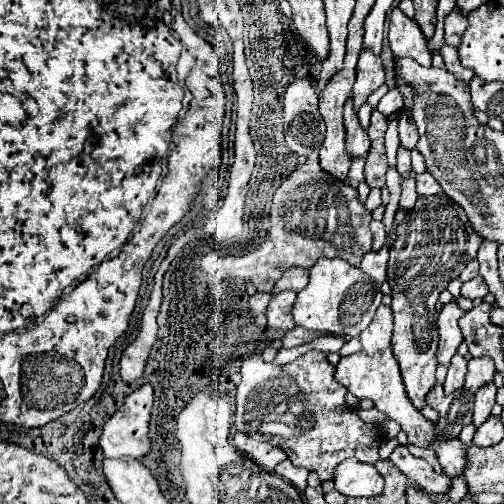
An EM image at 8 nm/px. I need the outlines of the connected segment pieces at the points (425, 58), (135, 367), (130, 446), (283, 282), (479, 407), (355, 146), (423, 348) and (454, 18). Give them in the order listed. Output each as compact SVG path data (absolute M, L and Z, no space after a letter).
M399 8L393 10L389 22L389 44L393 50L393 58L409 56L423 66L431 66L431 54L427 48L427 40L415 20L407 18Z
M166 256L161 262L157 274L155 274L155 284L153 284L149 304L147 304L147 308L143 312L143 318L141 318L141 330L139 330L137 338L125 348L125 352L121 356L121 362L119 362L121 378L127 384L135 382L143 374L149 350L151 350L151 346L153 346L153 342L157 338L155 318L157 318L157 312L159 312L159 306L161 306L161 282L163 282L163 274L168 270L172 261Z
M145 382L137 390L133 390L129 396L125 396L123 406L105 422L103 434L99 438L99 446L103 448L103 454L107 458L121 458L121 456L133 456L141 458L149 452L149 414L153 406L153 386Z
M291 268L291 272L283 274L277 280L277 284L273 286L273 294L281 292L281 290L295 290L295 292L299 292L305 286L307 286L307 270L303 270L303 268Z
M487 384L483 386L477 394L475 394L475 408L473 408L473 426L481 426L487 416L491 414L491 408L495 404L495 384Z
M351 98L345 104L343 120L345 120L345 130L347 130L347 136L345 136L347 154L353 160L355 158L365 158L367 152L369 152L369 136L367 136L367 132L361 128L361 124L357 120L357 114L355 114L355 110L351 106Z
M443 192L435 196L419 196L411 212L405 212L403 224L397 228L397 238L391 244L391 256L387 266L387 282L393 296L393 354L399 362L401 376L407 388L407 396L415 408L425 406L425 396L435 384L437 368L437 298L447 284L459 278L461 270L475 258L483 238L471 228L467 214L459 204L447 200Z
M455 8L447 18L445 18L445 44L459 48L463 32L467 28L467 18Z

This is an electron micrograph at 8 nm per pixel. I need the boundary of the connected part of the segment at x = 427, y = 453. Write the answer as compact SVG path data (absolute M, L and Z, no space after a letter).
M409 444L409 452L411 452L413 456L417 456L417 458L423 458L423 460L427 460L435 472L443 472L443 468L441 468L441 464L439 464L439 460L437 460L437 456L435 456L435 450L431 448L431 444L429 444L427 448L417 448L417 446Z

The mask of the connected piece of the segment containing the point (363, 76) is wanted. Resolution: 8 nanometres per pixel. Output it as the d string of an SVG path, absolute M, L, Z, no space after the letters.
M363 50L357 62L357 80L353 86L355 110L359 110L367 102L369 94L373 94L373 90L377 90L383 82L385 82L385 72L381 58L369 50Z

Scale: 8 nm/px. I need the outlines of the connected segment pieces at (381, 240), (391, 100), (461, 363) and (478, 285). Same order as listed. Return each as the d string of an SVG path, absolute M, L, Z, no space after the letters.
M371 220L371 232L373 232L373 250L379 250L383 244L385 244L385 228L383 228L383 222L377 222L377 220Z
M397 87L390 89L379 101L377 109L386 117L403 107L403 96Z
M459 354L453 356L451 360L451 366L449 366L449 372L447 372L447 378L445 378L445 392L451 394L451 392L457 392L463 388L465 384L465 374L467 374L467 360Z
M475 276L461 286L461 296L463 298L473 300L473 298L483 298L485 294L487 294L487 284L483 284L481 276Z

